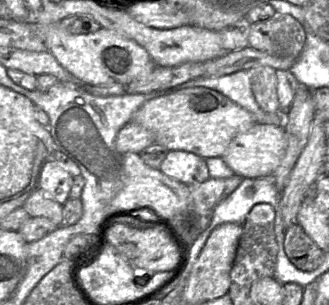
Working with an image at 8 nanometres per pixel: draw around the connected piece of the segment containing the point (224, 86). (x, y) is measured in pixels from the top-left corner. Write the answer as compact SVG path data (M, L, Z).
M238 70L220 77L191 79L171 88L169 91L177 91L193 87L205 87L218 91L250 112L259 124L284 126L286 112L281 112L280 114L269 114L258 106L251 89L249 72L247 70Z

